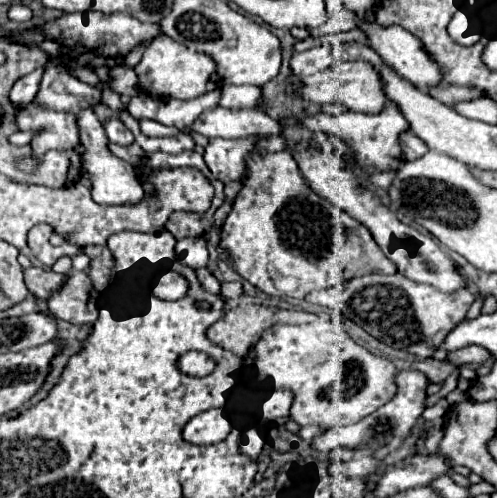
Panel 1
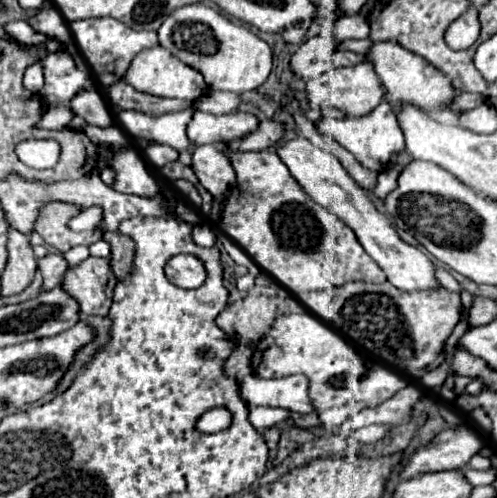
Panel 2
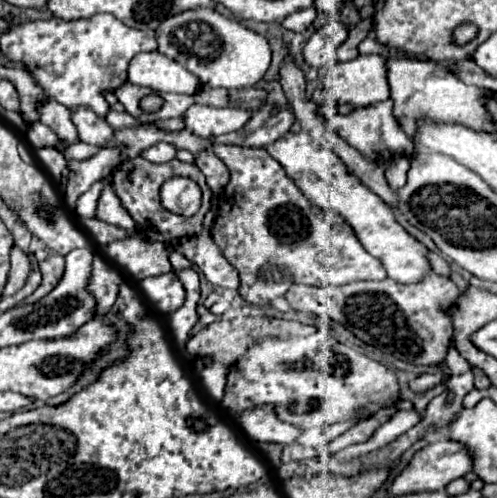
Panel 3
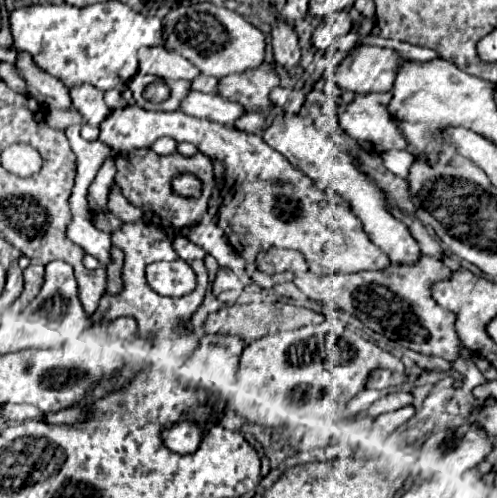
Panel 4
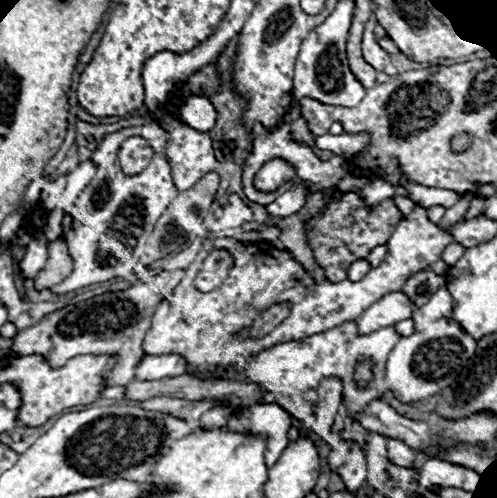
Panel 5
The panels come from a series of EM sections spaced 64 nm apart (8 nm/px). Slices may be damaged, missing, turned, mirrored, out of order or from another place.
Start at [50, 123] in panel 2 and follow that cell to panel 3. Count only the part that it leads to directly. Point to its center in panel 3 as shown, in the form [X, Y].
[38, 135]

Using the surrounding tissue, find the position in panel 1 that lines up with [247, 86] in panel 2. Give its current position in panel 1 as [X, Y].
[256, 77]

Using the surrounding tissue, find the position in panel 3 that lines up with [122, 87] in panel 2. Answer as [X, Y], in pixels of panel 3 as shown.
[120, 86]

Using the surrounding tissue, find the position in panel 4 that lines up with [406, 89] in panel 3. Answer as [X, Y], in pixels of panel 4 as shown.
[405, 83]

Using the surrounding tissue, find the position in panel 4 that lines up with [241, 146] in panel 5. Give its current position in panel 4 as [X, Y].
[171, 321]

